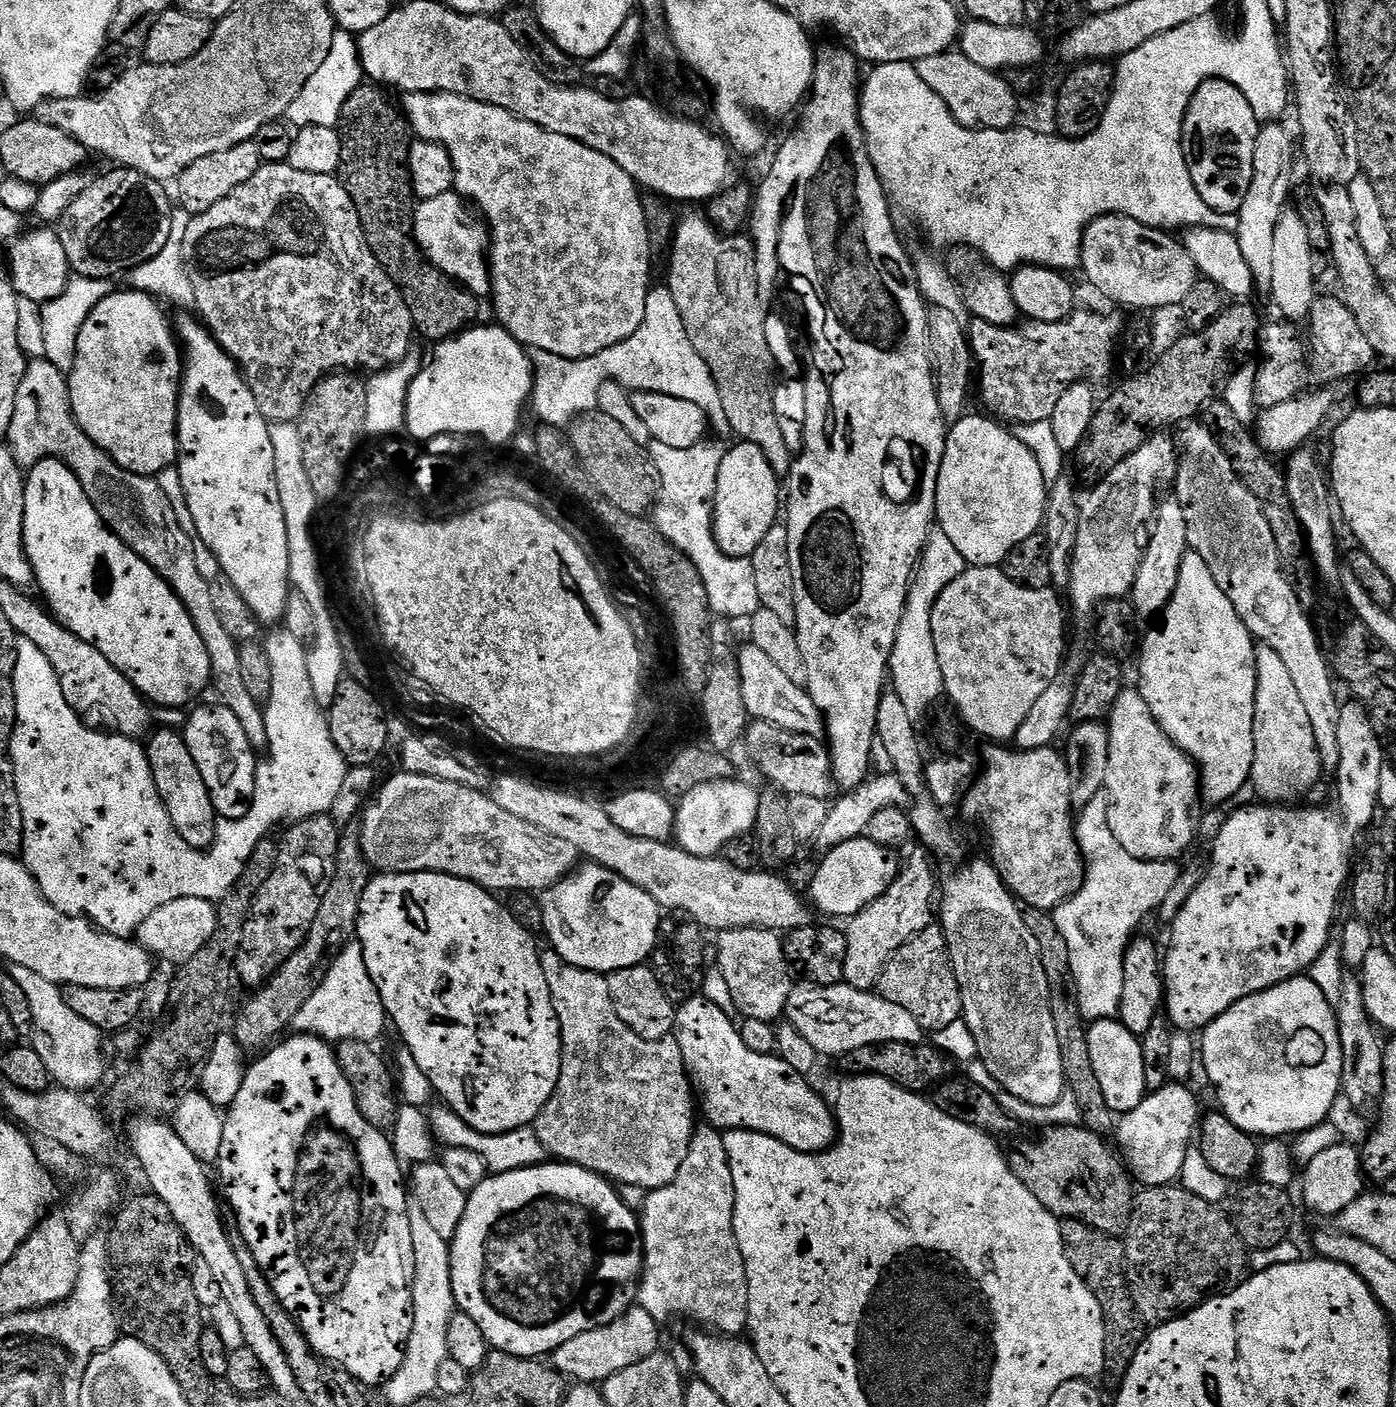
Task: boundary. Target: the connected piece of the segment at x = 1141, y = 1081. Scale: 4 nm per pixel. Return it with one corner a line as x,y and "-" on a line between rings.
1118,1018
1109,1020
1094,1020
1088,1027
1088,1064
1092,1067
1092,1076
1096,1079
1096,1084
1100,1087
1100,1096
1104,1099
1104,1104
1108,1108
1113,1108
1116,1114
1123,1114
1134,1110
1144,1101
1149,1089
1146,1086
1146,1066
1142,1066
1142,1046
1141,1037
1135,1036

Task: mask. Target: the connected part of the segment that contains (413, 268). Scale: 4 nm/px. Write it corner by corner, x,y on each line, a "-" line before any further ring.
372,82
361,83
360,87
354,90
354,94
350,94
340,115
340,119
343,121
340,132
342,158
338,176
358,210
364,240
374,254
374,258
378,258
378,262
386,270
388,277
396,283
396,288
402,294
412,315
415,331
419,335
421,332
426,339
432,340
431,342
449,340
452,336
463,332
475,321
472,319
475,318
481,301
474,293
463,288
460,283
449,276
444,276
429,262
424,253
420,251
419,245
416,244
416,237
413,235
412,229
412,215
416,212
417,201
412,195
412,179
407,166
410,129
401,109
397,105
395,108
388,101
387,94
389,95
383,87

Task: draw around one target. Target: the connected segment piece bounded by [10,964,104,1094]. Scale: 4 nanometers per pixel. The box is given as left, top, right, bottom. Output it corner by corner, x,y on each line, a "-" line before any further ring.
11,965
12,980
20,987
20,992
24,995
26,1003
32,1007
32,1024
36,1027
36,1033
30,1037
30,1043
33,1048
38,1050
42,1057
42,1062
46,1062
46,1070
49,1077
59,1087
68,1088
71,1092
87,1093
87,1088
92,1088
104,1076
104,1052
100,1049
100,1039
102,1033
99,1028
95,1028
86,1018
74,1014
70,1006
66,1006
66,998
61,985
46,982
46,978
41,978
39,974
34,974
34,970
26,970
26,966

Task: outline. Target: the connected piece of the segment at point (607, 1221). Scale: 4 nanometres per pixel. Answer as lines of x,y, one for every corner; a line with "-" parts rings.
543,1162
513,1172
489,1175
487,1180
483,1180
473,1192
468,1193
466,1212
462,1214
458,1230
450,1241
452,1293
456,1299
456,1308
478,1322
482,1334
493,1349
515,1356
544,1358
555,1352
558,1346
570,1342
570,1338
578,1338
578,1334
586,1334
622,1318
622,1314
637,1303
640,1278
644,1274
644,1242
640,1235
640,1221
637,1213
628,1209
627,1202
615,1190
605,1177
577,1164

